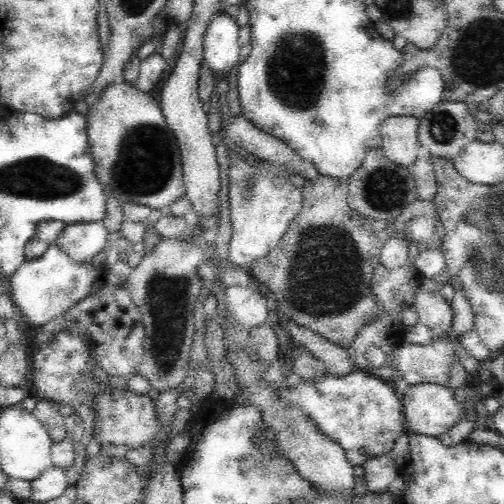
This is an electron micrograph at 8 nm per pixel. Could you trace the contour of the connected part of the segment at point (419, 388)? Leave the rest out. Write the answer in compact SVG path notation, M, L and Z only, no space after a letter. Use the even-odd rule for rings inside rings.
M414 384L401 396L401 401L407 431L413 431L419 435L438 437L448 432L463 416L464 409L458 405L454 391L441 384Z

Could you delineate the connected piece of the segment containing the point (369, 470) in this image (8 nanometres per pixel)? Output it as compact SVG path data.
M381 454L361 467L364 469L363 477L368 490L381 493L390 489L391 482L398 476L400 467L397 467L388 454Z

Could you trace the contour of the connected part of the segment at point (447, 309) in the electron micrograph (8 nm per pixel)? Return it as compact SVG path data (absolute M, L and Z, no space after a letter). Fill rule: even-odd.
M420 285L414 296L413 305L424 324L435 334L436 340L444 339L453 322L453 309L450 301L438 293L432 293Z

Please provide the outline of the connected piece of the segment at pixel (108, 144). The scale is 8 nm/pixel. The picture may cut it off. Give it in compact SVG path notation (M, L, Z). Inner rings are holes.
M122 80L118 84L110 84L97 98L90 100L85 115L88 121L87 139L95 162L95 174L113 198L120 204L132 202L154 210L166 210L181 198L185 193L181 152L160 103L151 93L142 92L136 84Z

